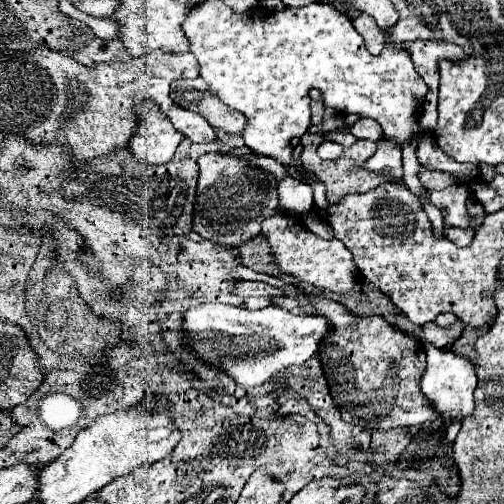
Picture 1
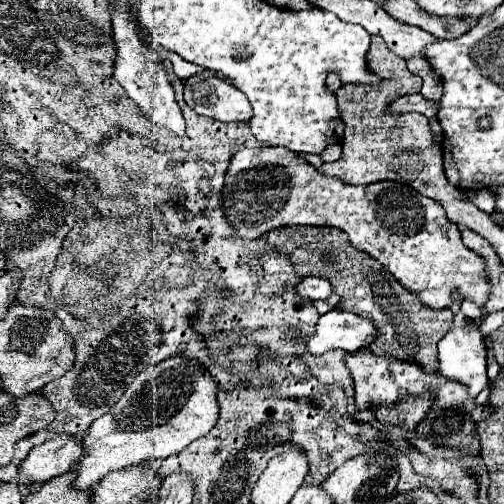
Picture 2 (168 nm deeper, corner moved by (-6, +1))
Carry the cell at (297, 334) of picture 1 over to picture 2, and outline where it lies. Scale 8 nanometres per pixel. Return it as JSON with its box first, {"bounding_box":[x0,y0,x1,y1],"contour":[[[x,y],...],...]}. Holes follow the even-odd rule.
{"bounding_box":[284,309,376,355],"contour":[[[336,309],[320,315],[312,335],[304,335],[298,327],[286,327],[284,333],[286,341],[304,339],[304,345],[312,355],[324,355],[332,349],[344,349],[352,353],[362,347],[368,347],[374,335],[376,329],[368,319]]]}

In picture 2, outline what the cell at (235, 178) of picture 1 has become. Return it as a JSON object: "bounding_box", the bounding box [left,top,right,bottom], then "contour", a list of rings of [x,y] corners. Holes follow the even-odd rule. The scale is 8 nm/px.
{"bounding_box":[222,147,490,309],"contour":[[[256,147],[256,149],[240,149],[228,161],[228,171],[224,179],[222,191],[222,209],[228,223],[236,229],[236,235],[242,239],[258,239],[264,233],[286,227],[286,225],[320,225],[320,227],[336,227],[344,231],[350,243],[358,249],[380,261],[396,281],[420,297],[420,303],[428,309],[446,309],[454,303],[452,295],[460,295],[462,301],[474,301],[480,309],[490,295],[490,281],[486,277],[486,263],[484,257],[470,251],[462,239],[460,229],[452,223],[440,203],[426,199],[424,195],[416,193],[412,187],[404,187],[392,181],[380,181],[372,185],[344,185],[336,177],[320,175],[312,165],[308,165],[298,153],[284,151],[282,147]]]}

